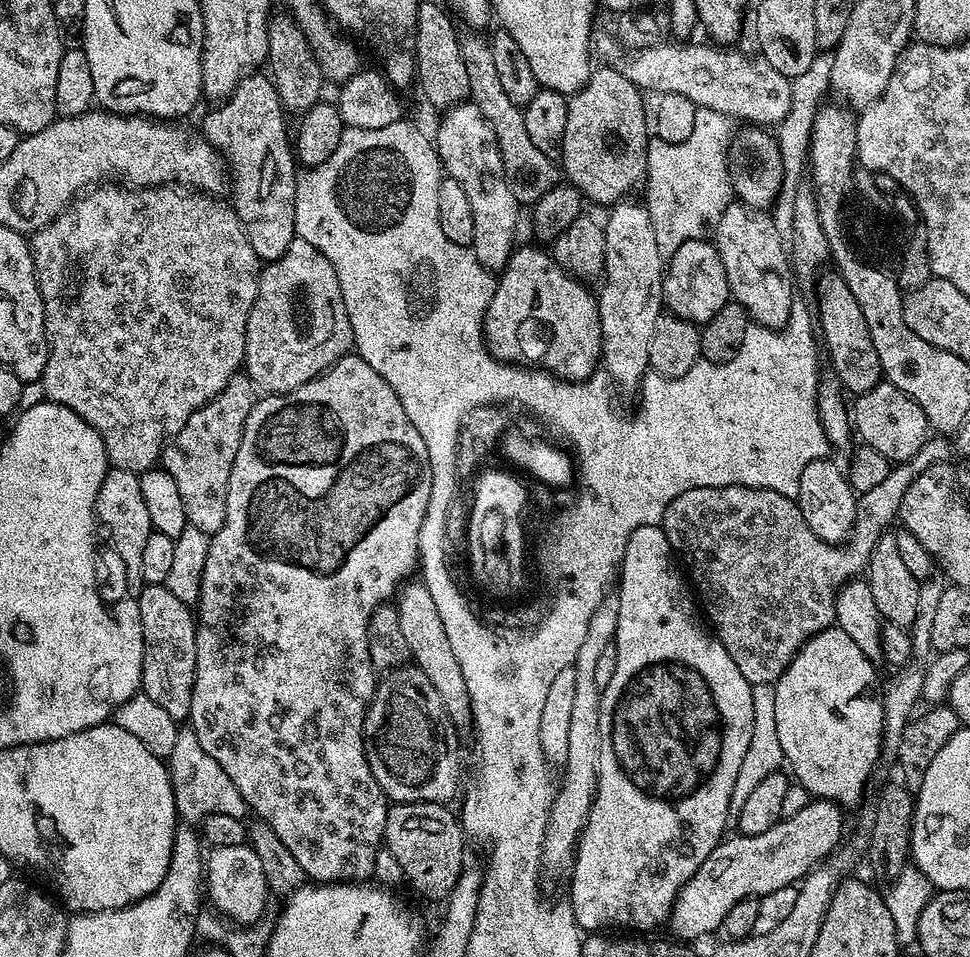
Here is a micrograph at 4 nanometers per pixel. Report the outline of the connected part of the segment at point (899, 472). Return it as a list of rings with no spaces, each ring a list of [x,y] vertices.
[[[904,462],[889,467],[881,484],[859,493],[856,524],[842,544],[827,544],[818,534],[814,534],[814,530],[806,526],[806,518],[802,518],[800,506],[793,497],[765,488],[747,488],[737,484],[721,488],[695,488],[686,490],[686,494],[678,494],[678,498],[666,506],[662,521],[666,538],[673,553],[683,563],[684,560],[688,563],[687,571],[702,605],[703,615],[722,646],[726,646],[726,654],[734,658],[734,666],[742,670],[742,678],[746,678],[746,682],[775,685],[790,666],[792,658],[800,653],[801,646],[835,625],[836,596],[840,588],[867,569],[870,554],[874,546],[878,546],[878,538],[886,535],[892,523],[897,523],[902,498],[908,489],[908,468],[909,465]]]

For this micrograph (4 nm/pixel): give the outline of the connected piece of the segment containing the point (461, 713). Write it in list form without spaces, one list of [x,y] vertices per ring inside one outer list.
[[[422,582],[412,583],[405,583],[401,587],[395,601],[411,663],[420,668],[426,678],[430,678],[453,725],[460,730],[464,727],[467,729],[472,723],[472,707],[470,694],[466,690],[466,678],[462,678],[462,666],[458,666],[458,658],[454,658],[454,650],[450,650],[450,638],[446,638],[446,626],[442,626],[442,614],[438,614],[438,606],[434,606],[430,590]]]

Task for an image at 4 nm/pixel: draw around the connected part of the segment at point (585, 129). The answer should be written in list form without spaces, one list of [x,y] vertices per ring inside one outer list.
[[[600,66],[589,76],[587,84],[578,92],[568,96],[566,134],[560,147],[559,159],[564,159],[562,172],[567,183],[573,184],[589,201],[611,206],[632,194],[636,187],[645,183],[648,175],[646,158],[650,139],[650,116],[644,113],[641,89],[631,84],[616,68]]]

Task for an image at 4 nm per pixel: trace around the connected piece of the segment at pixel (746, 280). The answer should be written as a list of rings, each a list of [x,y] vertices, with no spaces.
[[[733,202],[724,211],[720,221],[716,223],[714,243],[722,258],[722,266],[726,266],[726,282],[731,299],[743,306],[749,317],[764,328],[784,328],[792,310],[794,273],[785,237],[778,234],[771,215],[755,208],[747,208],[745,204]]]

